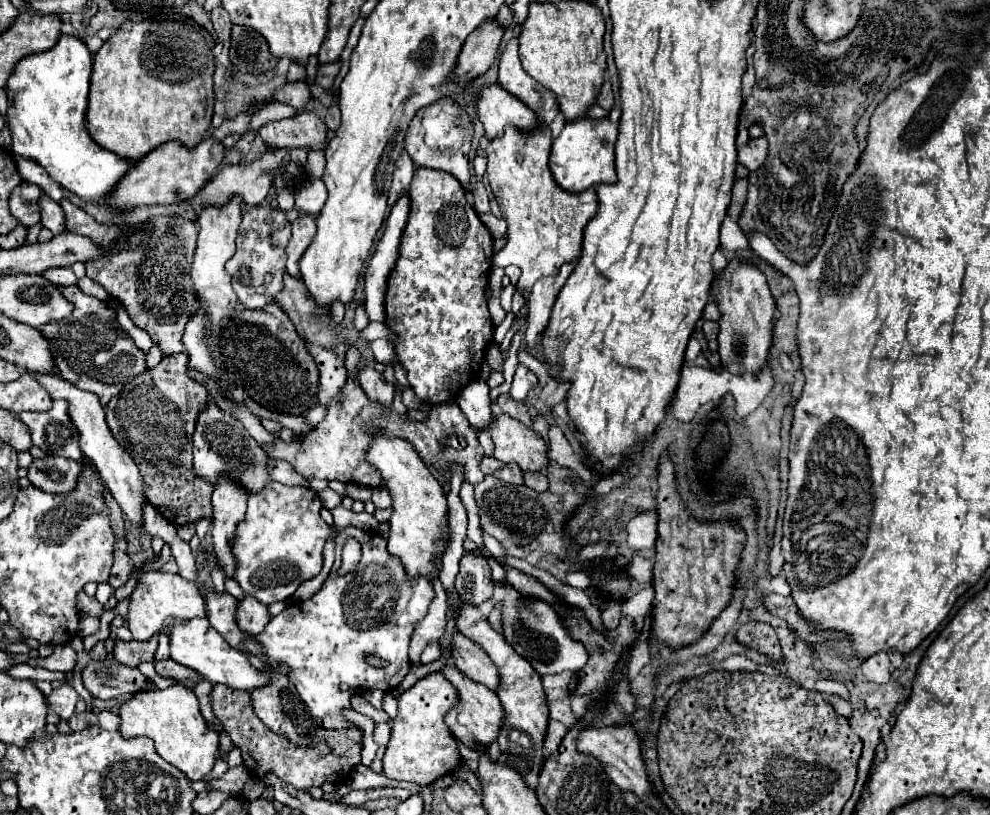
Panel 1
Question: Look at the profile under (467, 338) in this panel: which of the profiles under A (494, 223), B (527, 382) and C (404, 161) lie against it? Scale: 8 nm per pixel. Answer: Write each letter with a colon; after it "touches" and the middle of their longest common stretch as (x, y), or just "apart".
A: touches (485, 225)
B: apart
C: touches (411, 180)

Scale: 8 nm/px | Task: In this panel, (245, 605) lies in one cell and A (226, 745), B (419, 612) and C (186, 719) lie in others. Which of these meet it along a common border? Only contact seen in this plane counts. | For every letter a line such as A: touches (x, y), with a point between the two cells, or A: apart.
A: apart
B: touches (263, 629)
C: apart

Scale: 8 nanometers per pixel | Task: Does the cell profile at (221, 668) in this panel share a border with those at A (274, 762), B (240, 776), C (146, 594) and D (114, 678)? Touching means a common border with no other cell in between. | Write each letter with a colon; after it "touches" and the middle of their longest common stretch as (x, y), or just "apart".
A: touches (231, 687)
B: apart
C: touches (191, 618)
D: apart

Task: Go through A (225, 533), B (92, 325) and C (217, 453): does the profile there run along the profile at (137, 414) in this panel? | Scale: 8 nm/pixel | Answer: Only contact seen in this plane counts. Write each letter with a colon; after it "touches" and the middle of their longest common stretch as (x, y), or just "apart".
A: touches (210, 501)
B: touches (124, 387)
C: touches (192, 446)

